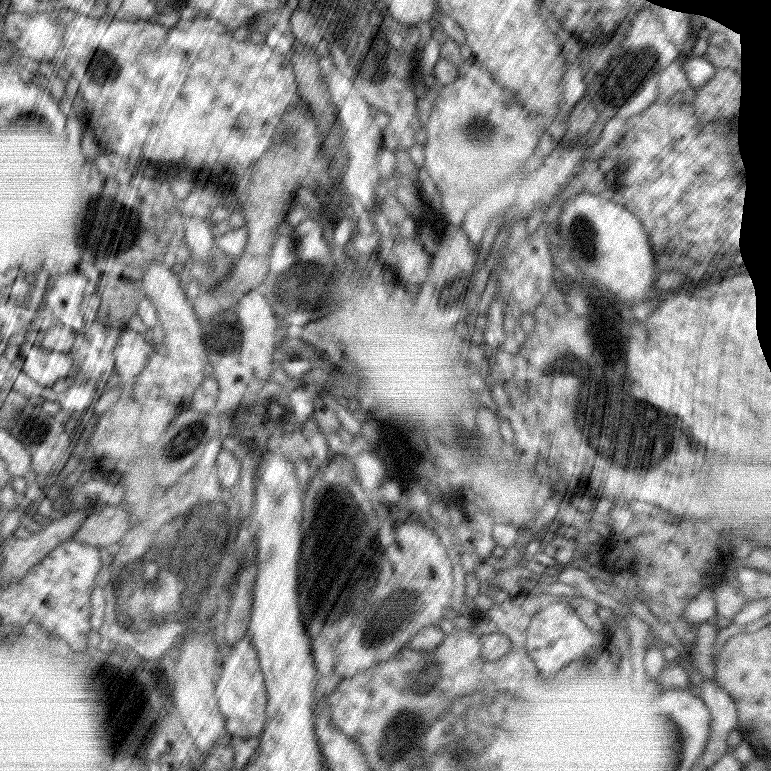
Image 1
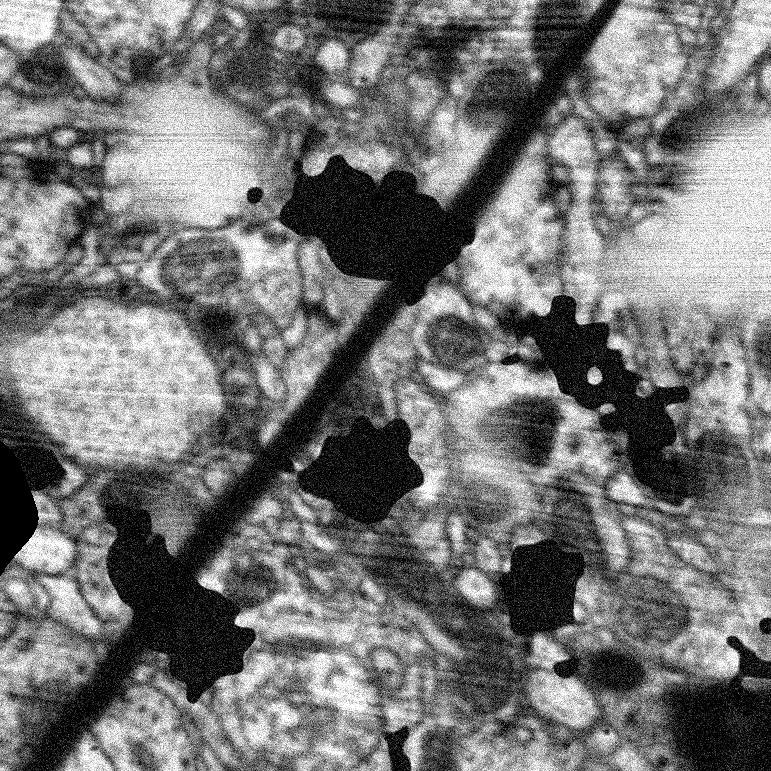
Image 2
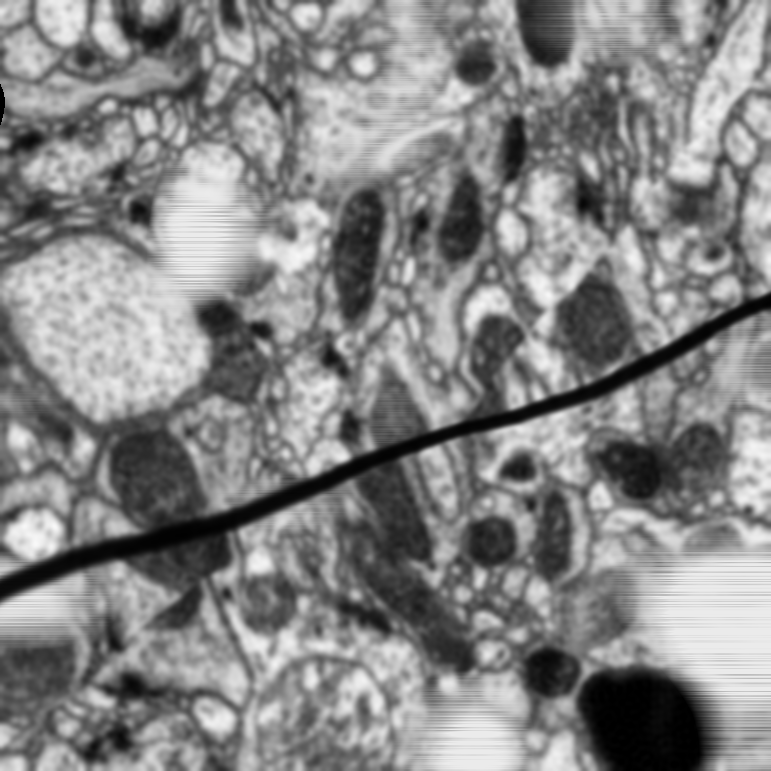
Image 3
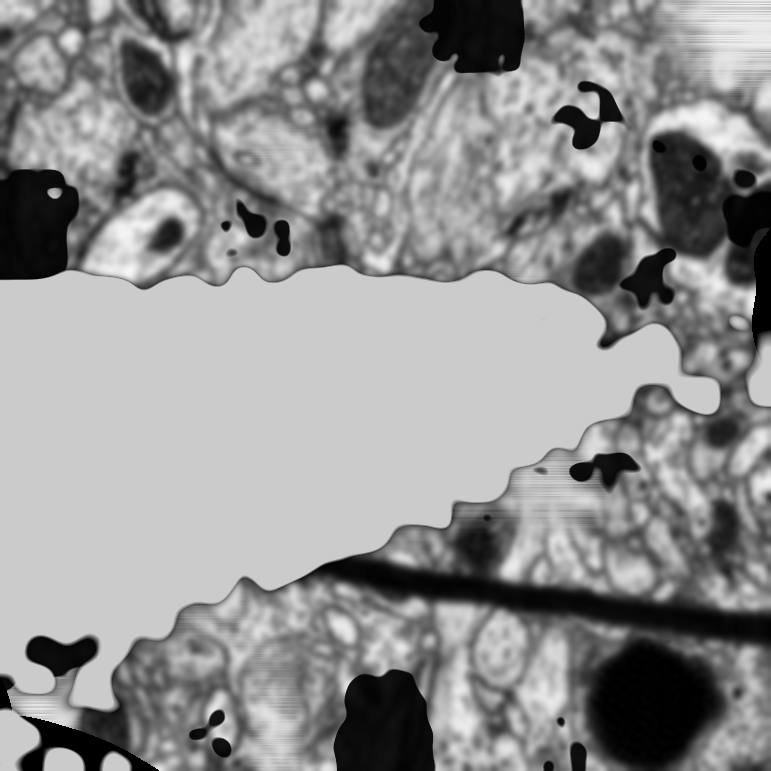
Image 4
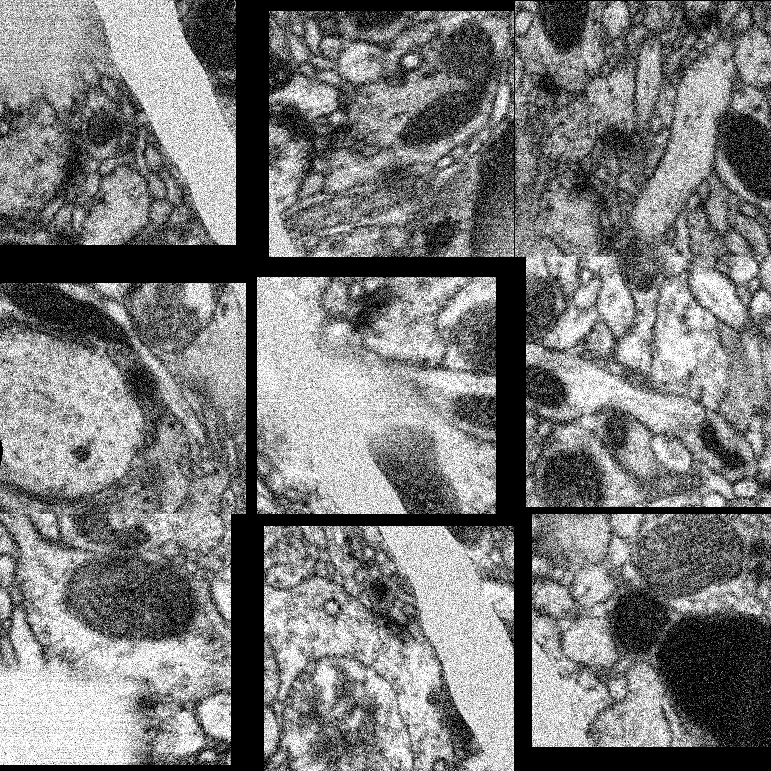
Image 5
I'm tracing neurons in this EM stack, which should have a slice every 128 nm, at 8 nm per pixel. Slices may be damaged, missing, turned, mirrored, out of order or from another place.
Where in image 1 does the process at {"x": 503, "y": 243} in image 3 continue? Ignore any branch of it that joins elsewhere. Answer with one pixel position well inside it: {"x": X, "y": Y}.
{"x": 259, "y": 325}

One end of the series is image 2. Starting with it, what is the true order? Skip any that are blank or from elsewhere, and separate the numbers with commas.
2, 3, 5, 4, 1

